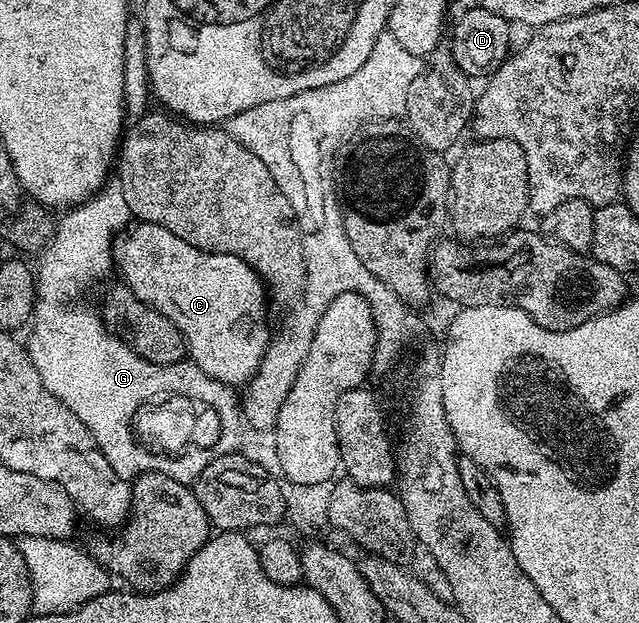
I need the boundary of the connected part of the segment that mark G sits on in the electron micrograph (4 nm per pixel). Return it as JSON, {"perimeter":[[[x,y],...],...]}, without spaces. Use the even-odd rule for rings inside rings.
{"perimeter":[[[108,183],[100,192],[88,198],[83,205],[69,208],[64,218],[60,217],[55,222],[55,233],[48,245],[39,254],[40,269],[35,270],[36,281],[36,304],[34,320],[31,322],[32,334],[26,337],[26,348],[34,367],[38,367],[38,375],[42,375],[42,383],[59,401],[82,423],[86,423],[86,431],[94,435],[96,448],[106,455],[110,467],[121,479],[135,479],[141,473],[161,473],[170,479],[180,481],[183,485],[191,486],[206,471],[206,467],[215,457],[221,457],[227,453],[237,452],[240,446],[240,425],[242,429],[242,405],[238,400],[235,388],[218,379],[210,379],[202,367],[192,364],[191,360],[185,359],[173,365],[155,365],[133,351],[121,337],[116,336],[107,325],[104,324],[103,316],[96,313],[88,305],[79,305],[76,300],[80,293],[84,293],[95,281],[100,281],[108,272],[114,269],[114,238],[121,231],[129,228],[133,220],[130,207],[126,204],[119,184]],[[162,387],[168,387],[171,391],[179,391],[188,395],[196,393],[200,401],[205,401],[210,408],[216,409],[220,416],[220,438],[213,443],[212,449],[194,449],[179,452],[175,455],[156,453],[148,449],[137,440],[134,432],[136,415],[148,400],[148,393],[159,394]]]}

